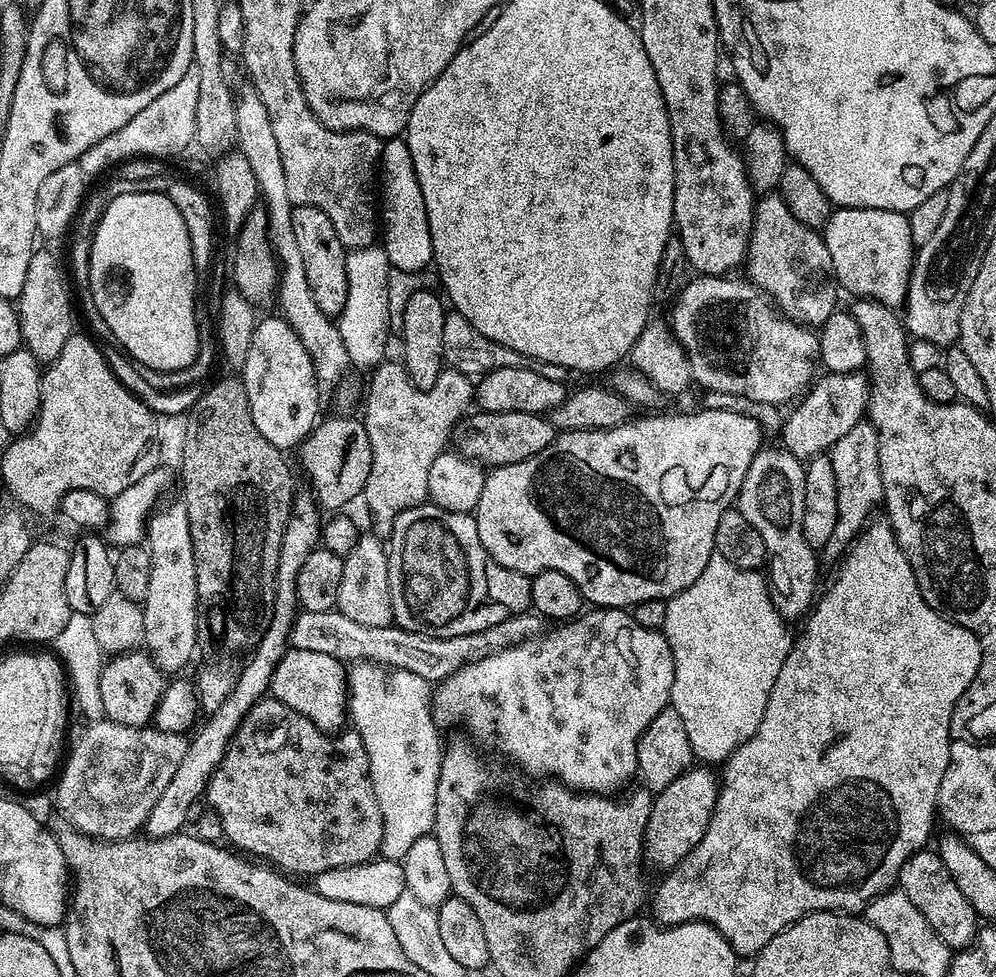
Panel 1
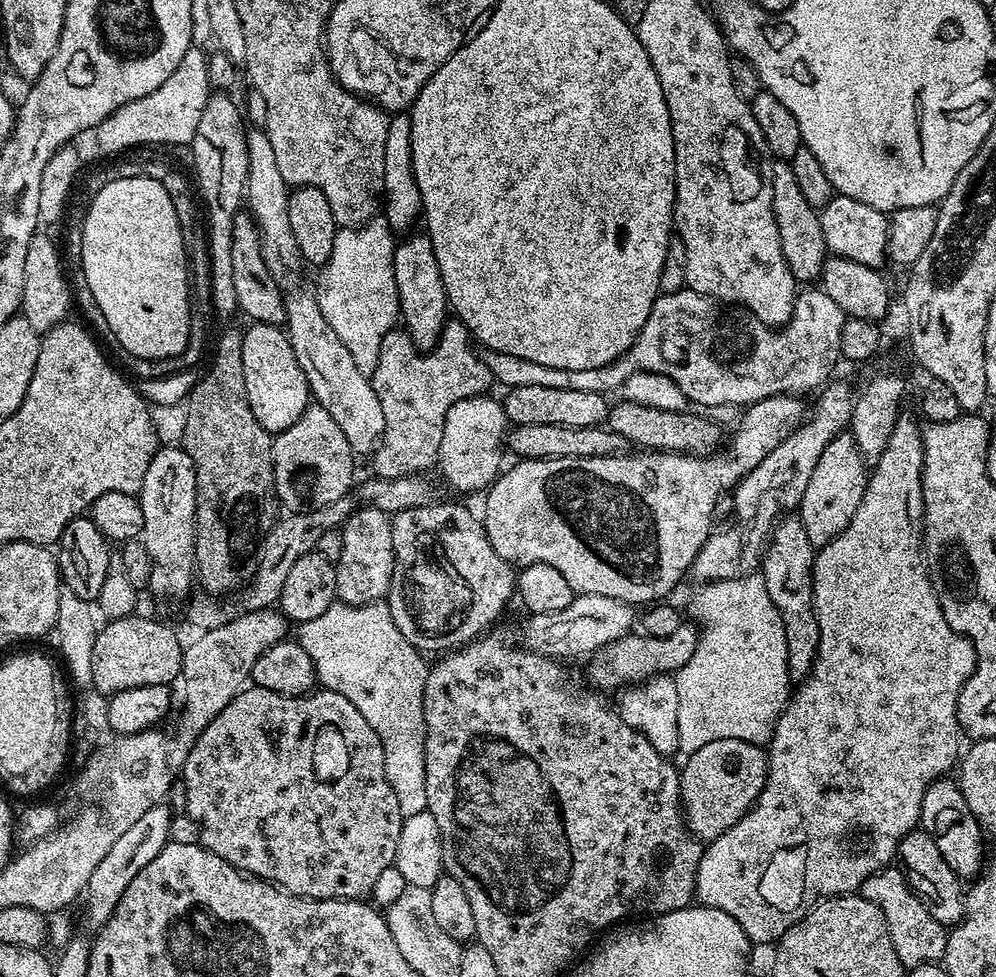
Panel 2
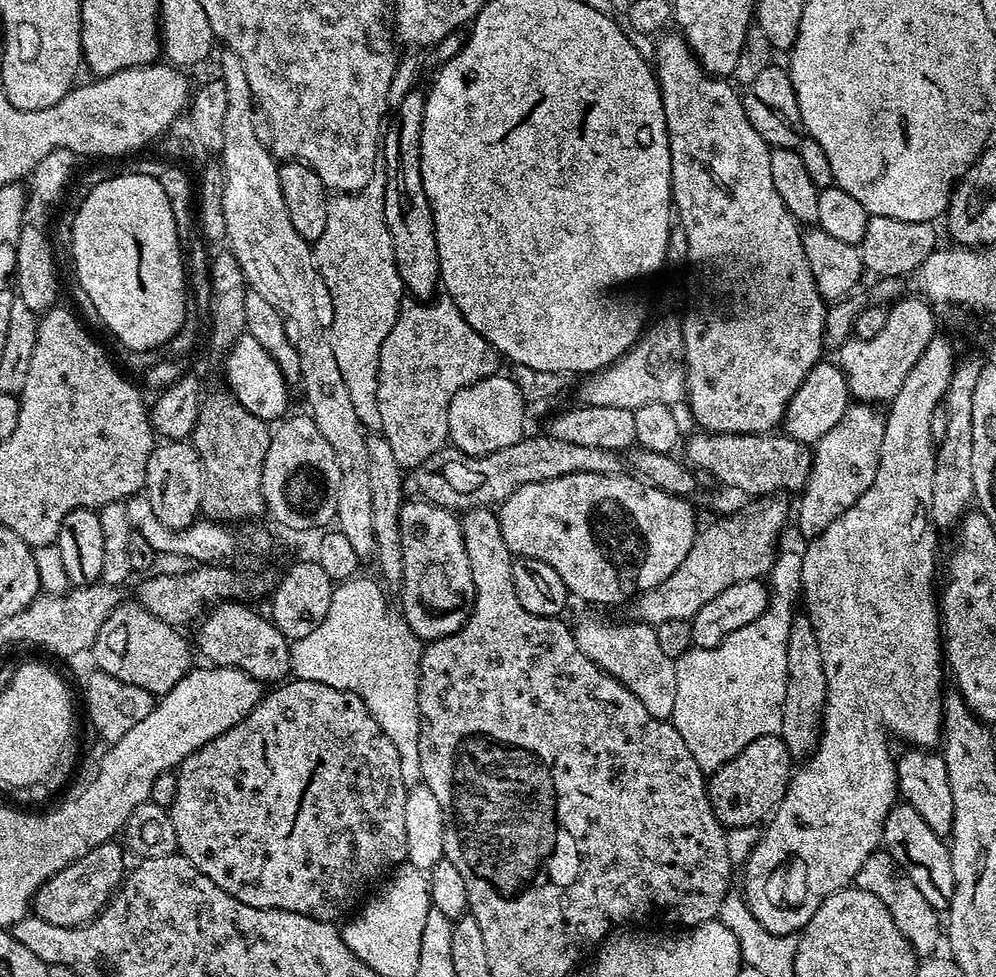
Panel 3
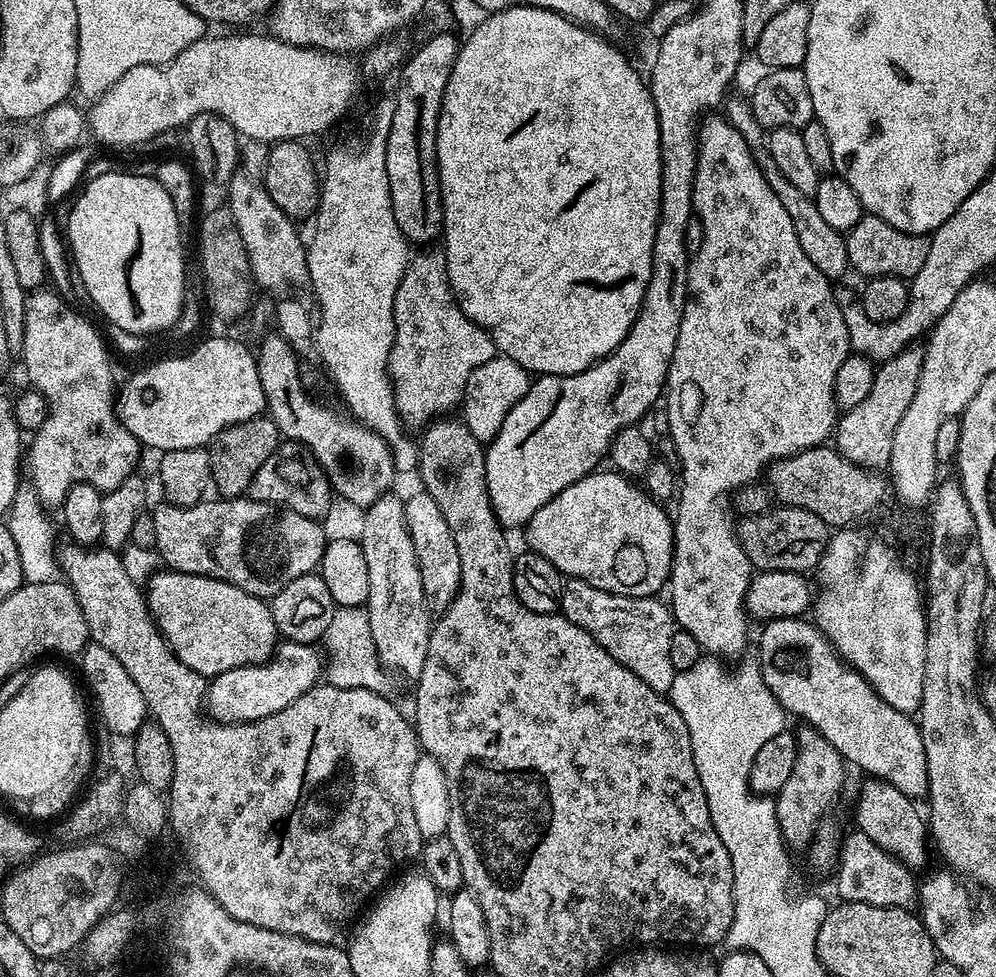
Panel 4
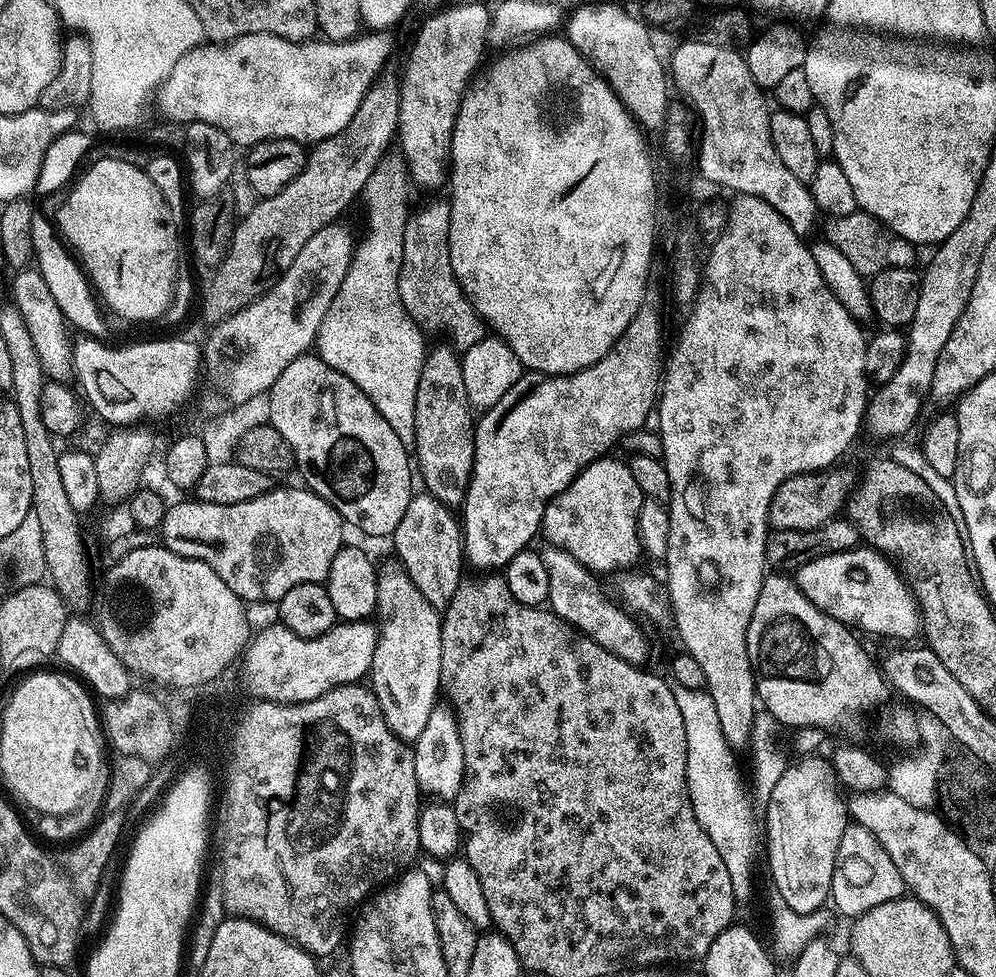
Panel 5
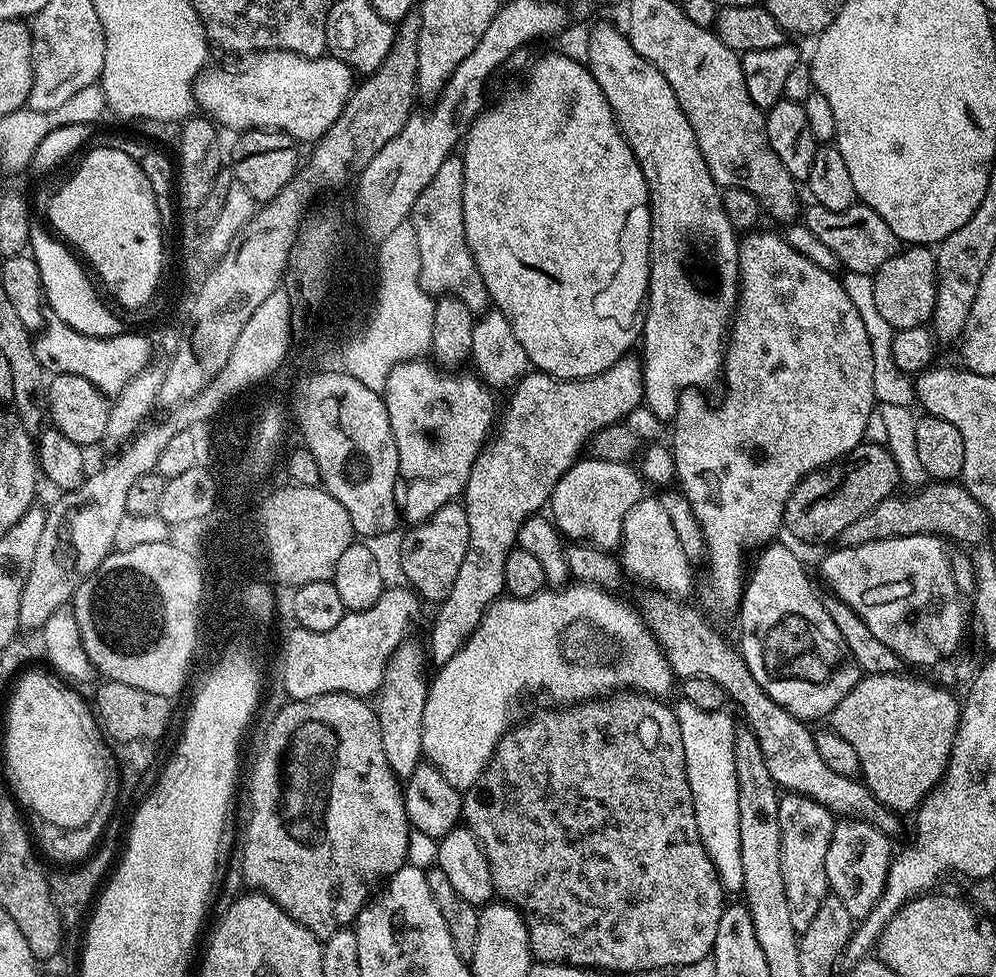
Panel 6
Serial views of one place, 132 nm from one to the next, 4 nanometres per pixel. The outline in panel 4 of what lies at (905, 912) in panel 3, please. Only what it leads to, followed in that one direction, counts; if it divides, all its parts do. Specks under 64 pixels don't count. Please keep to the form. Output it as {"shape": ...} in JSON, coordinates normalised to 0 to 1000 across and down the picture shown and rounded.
{"shape":[[[855,850],[848,860],[846,857],[838,893],[839,913],[844,922],[853,925],[877,925],[887,929],[916,931],[921,928],[924,910],[921,898],[916,898],[919,897],[917,889],[910,887],[904,880],[899,880],[886,866],[882,866],[882,862],[876,862],[865,851]]]}

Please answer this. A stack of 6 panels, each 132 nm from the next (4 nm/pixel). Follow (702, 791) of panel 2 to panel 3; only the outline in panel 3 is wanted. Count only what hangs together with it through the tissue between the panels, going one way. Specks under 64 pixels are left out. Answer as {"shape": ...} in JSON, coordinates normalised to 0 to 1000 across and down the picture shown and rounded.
{"shape":[[[766,752],[753,759],[733,780],[725,783],[710,799],[711,819],[718,836],[728,849],[754,847],[768,840],[791,808],[797,776],[782,752]]]}

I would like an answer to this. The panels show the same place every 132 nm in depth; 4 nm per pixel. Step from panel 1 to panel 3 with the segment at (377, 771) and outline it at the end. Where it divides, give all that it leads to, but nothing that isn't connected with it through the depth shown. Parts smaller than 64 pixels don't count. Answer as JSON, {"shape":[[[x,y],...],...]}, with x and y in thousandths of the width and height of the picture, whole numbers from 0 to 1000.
{"shape":[[[358,588],[352,594],[338,597],[323,641],[307,649],[307,653],[292,656],[292,691],[298,696],[323,698],[335,702],[335,706],[359,710],[367,719],[367,727],[371,727],[376,739],[396,759],[400,780],[404,780],[404,800],[410,808],[416,807],[423,801],[420,694],[424,657],[412,645],[405,629],[399,628],[396,622],[394,627],[385,604],[365,589]]]}

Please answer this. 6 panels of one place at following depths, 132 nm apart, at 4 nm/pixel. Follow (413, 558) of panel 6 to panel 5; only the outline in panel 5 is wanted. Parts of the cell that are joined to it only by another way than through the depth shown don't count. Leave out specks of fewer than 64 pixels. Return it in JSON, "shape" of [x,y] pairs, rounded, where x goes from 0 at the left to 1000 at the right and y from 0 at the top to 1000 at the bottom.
{"shape":[[[429,506],[415,507],[408,526],[404,526],[404,534],[400,534],[392,550],[392,556],[398,560],[397,572],[412,588],[416,600],[424,604],[424,612],[439,624],[449,622],[452,612],[456,612],[464,593],[462,584],[468,581],[464,536],[454,528],[455,521],[444,513]]]}

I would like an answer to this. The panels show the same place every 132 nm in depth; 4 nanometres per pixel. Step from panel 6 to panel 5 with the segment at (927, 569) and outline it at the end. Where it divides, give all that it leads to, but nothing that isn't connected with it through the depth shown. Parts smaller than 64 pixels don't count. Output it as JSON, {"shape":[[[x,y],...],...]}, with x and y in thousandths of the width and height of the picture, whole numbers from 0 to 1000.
{"shape":[[[860,559],[851,565],[841,567],[829,567],[817,571],[817,575],[809,575],[798,582],[797,593],[799,599],[805,604],[805,608],[821,624],[833,628],[841,637],[854,641],[856,644],[863,645],[867,642],[869,646],[877,647],[880,651],[897,651],[904,657],[912,657],[916,650],[925,646],[924,624],[920,620],[920,614],[912,605],[912,600],[908,596],[908,591],[904,589],[899,577],[885,565],[870,559]]]}

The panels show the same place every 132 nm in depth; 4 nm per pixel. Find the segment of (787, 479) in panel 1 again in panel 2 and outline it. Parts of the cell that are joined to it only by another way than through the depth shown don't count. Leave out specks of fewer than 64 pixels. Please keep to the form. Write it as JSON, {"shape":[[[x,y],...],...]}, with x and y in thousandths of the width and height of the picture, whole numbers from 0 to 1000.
{"shape":[[[801,530],[784,531],[773,550],[773,564],[765,574],[765,589],[769,604],[773,604],[773,616],[781,620],[781,628],[789,645],[791,662],[791,690],[796,697],[806,698],[815,689],[815,680],[821,665],[821,637],[815,607],[815,575],[817,562],[809,542]]]}

